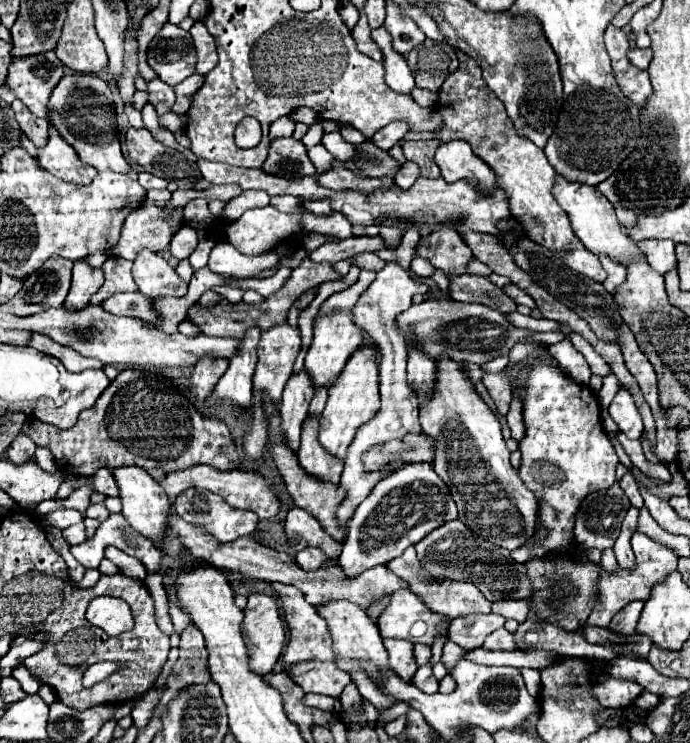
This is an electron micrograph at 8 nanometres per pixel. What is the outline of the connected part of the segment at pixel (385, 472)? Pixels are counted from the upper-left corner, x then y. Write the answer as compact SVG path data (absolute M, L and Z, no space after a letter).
M386 262L386 266L376 272L376 280L364 290L364 294L358 298L356 306L352 308L354 324L362 330L366 328L368 336L376 340L376 344L382 352L382 364L380 364L380 400L382 400L382 406L380 406L378 414L372 420L368 420L362 428L358 428L356 438L350 444L348 456L344 460L344 472L342 472L340 486L346 490L346 496L344 496L344 500L342 500L342 504L338 506L338 512L336 512L338 524L342 528L346 528L346 524L350 522L352 514L356 512L356 508L364 500L364 496L370 494L372 488L384 476L390 476L396 470L396 466L402 466L400 462L394 462L394 464L386 464L380 470L366 472L366 468L362 464L364 452L368 452L370 448L374 448L378 444L386 444L388 440L402 440L406 434L422 434L420 422L418 422L418 400L406 384L406 358L408 358L408 352L406 352L404 338L400 336L400 332L396 328L396 314L410 308L412 298L416 294L426 294L426 292L428 292L428 286L422 286L414 278L410 278L408 270L404 270L398 262Z

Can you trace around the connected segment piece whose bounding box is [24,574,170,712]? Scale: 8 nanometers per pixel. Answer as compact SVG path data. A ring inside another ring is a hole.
M116 574L112 576L114 582L118 582L116 586L108 588L106 594L108 596L121 598L124 602L128 602L132 616L134 616L134 628L130 632L122 632L120 636L108 636L104 630L92 626L86 620L86 606L92 598L96 598L96 590L94 588L78 588L74 586L70 580L66 580L66 596L62 596L62 608L58 608L58 612L54 612L54 620L42 620L42 632L46 632L46 642L44 648L36 654L32 654L30 658L26 658L26 668L42 682L54 688L56 698L70 706L70 708L78 708L80 712L86 708L92 708L96 704L120 704L126 700L138 700L142 698L158 680L162 666L168 660L168 652L170 652L170 636L166 636L158 624L156 624L156 616L154 616L154 600L146 588L146 584L142 580L134 580L128 578L124 574ZM66 636L66 646L56 646L60 644L60 640ZM108 658L116 658L118 662L122 662L122 668L112 674L110 678L106 678L104 682L96 684L94 688L84 688L82 686L82 676L84 670L100 660L108 660Z

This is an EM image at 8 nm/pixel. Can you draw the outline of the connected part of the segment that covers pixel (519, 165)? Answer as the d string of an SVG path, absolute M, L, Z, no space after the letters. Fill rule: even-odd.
M458 50L458 60L460 60L458 70L448 76L448 80L442 84L438 92L436 108L438 112L442 112L442 128L438 132L408 132L404 140L426 140L426 138L438 138L442 142L466 140L472 146L474 154L480 156L496 172L498 184L506 190L510 212L524 228L526 236L552 250L572 270L592 280L604 282L606 270L602 268L598 256L594 256L580 244L578 236L570 226L566 212L554 200L552 188L556 184L556 172L546 160L544 152L534 142L516 134L512 120L504 110L504 104L482 82L480 76L482 70L478 68L476 60L472 60L460 50Z

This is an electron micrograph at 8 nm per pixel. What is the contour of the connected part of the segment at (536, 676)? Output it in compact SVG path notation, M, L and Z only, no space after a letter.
M522 668L520 672L522 672L528 692L536 698L540 694L540 672L538 670L532 670L532 668Z

